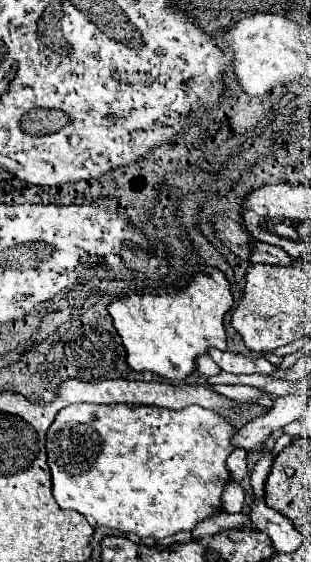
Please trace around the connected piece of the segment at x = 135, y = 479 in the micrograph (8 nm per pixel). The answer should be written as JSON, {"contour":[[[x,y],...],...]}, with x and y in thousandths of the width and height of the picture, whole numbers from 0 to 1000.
{"contour":[[[241,717],[209,728],[196,728],[170,749],[170,756],[151,767],[151,824],[164,831],[164,849],[170,849],[170,884],[196,906],[235,906],[260,913],[293,934],[344,934],[395,952],[441,952],[453,959],[486,956],[486,959],[524,959],[543,952],[563,952],[576,945],[621,945],[633,931],[698,916],[717,909],[717,870],[743,856],[736,835],[730,835],[730,813],[756,799],[749,778],[762,774],[762,760],[711,735],[672,731],[640,721],[608,721],[595,728],[556,731],[556,728],[524,728],[498,721],[402,721],[402,717],[363,717],[363,721],[293,721],[293,717]]]}

